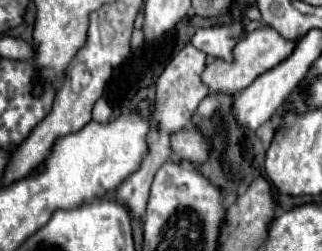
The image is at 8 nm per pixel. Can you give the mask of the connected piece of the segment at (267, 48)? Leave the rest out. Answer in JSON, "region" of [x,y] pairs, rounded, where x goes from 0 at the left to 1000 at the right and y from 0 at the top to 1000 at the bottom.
{"region":[[[820,96],[814,112],[764,135],[720,199],[720,247],[702,247],[689,231],[665,239],[658,255],[640,263],[640,295],[627,295],[627,319],[640,327],[640,343],[652,343],[665,367],[696,367],[696,375],[727,375],[733,359],[758,359],[770,351],[807,295],[820,295],[826,279],[863,263],[870,247],[882,247],[907,199],[919,191],[913,159],[888,159],[863,135],[863,120],[839,96]]]}

